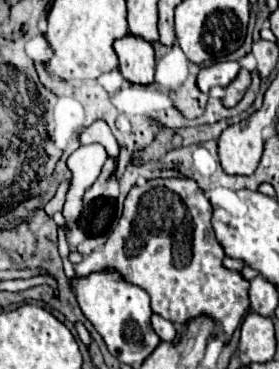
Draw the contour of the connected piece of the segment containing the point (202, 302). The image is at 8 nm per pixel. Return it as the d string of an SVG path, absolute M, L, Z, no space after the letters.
M156 178L156 180L148 180L142 186L134 186L124 200L124 212L116 230L108 236L108 242L102 248L94 250L94 254L86 256L80 264L74 266L76 276L86 278L92 272L116 270L126 282L140 286L150 294L152 310L162 318L174 324L186 324L188 320L194 320L198 316L208 316L222 328L220 340L228 344L232 332L238 328L244 314L248 312L248 304L250 304L248 280L244 280L238 272L230 272L222 266L224 252L222 248L218 248L218 240L214 240L210 218L212 218L212 204L208 202L208 198L194 180Z

